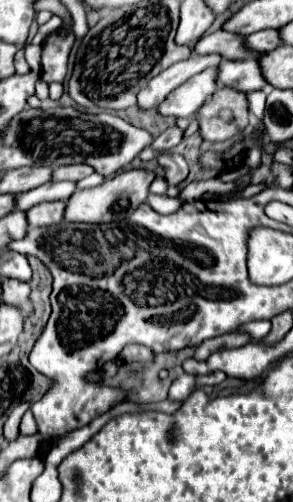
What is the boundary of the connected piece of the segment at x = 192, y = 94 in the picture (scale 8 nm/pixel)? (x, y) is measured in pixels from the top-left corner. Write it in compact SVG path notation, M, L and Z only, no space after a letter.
M208 68L208 70L192 76L192 80L188 80L174 92L170 92L170 96L164 102L160 102L160 106L156 110L160 116L190 118L190 114L196 114L200 110L200 104L204 104L204 100L208 100L208 96L212 96L216 86L218 86L216 68Z

